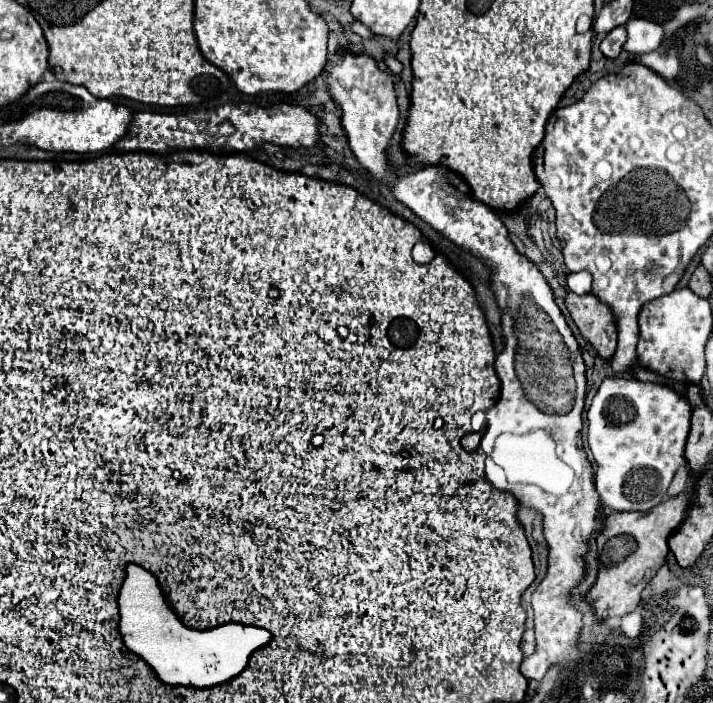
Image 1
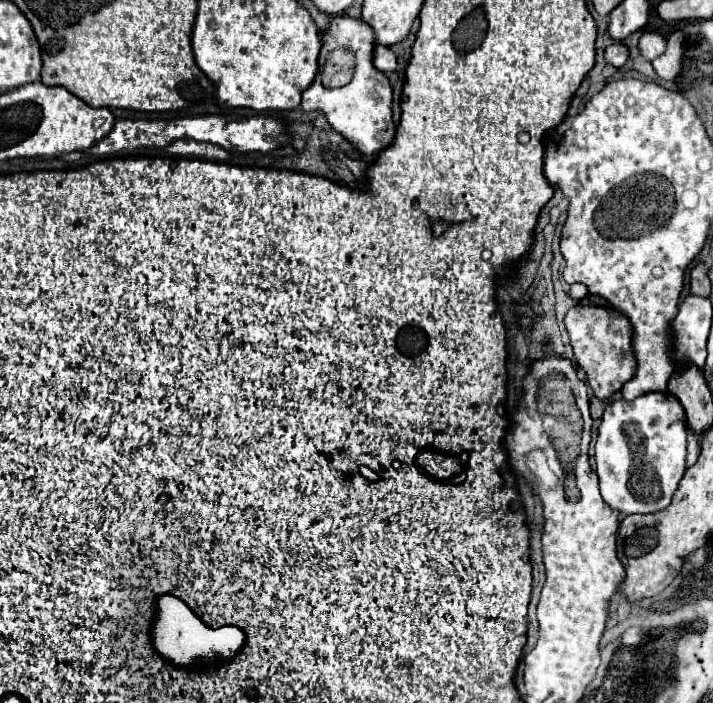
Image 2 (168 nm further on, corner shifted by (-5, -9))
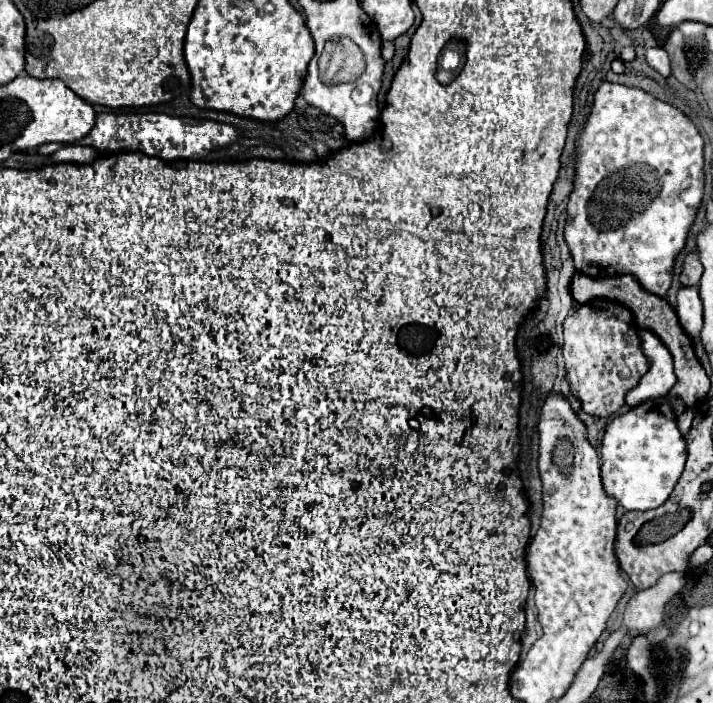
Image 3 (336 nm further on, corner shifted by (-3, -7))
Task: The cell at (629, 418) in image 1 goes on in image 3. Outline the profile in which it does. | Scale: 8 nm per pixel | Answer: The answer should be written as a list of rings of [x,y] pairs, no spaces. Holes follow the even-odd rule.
[[[652,399],[614,417],[600,443],[600,477],[608,497],[626,511],[648,511],[660,507],[672,493],[684,471],[686,443],[676,425],[670,399]]]

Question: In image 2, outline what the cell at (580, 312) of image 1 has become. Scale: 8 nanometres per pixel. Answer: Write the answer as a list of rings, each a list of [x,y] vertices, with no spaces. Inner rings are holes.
[[[586,295],[576,307],[566,313],[564,325],[570,335],[574,361],[586,373],[586,383],[592,387],[596,399],[610,399],[622,389],[624,383],[634,377],[636,357],[632,351],[632,325],[628,317],[614,309],[606,299]]]

